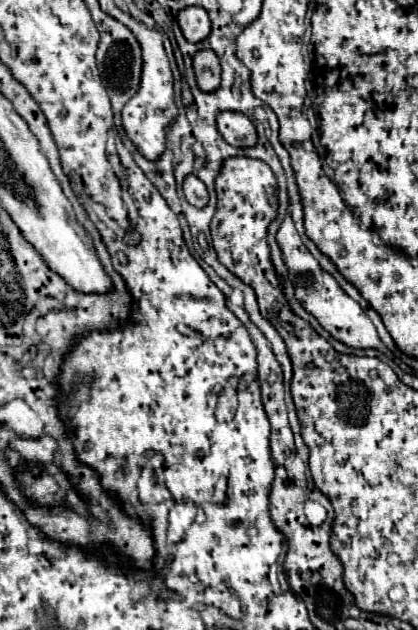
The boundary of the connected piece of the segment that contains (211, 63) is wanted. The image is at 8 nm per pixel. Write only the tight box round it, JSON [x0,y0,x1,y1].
[193,50,221,92]

